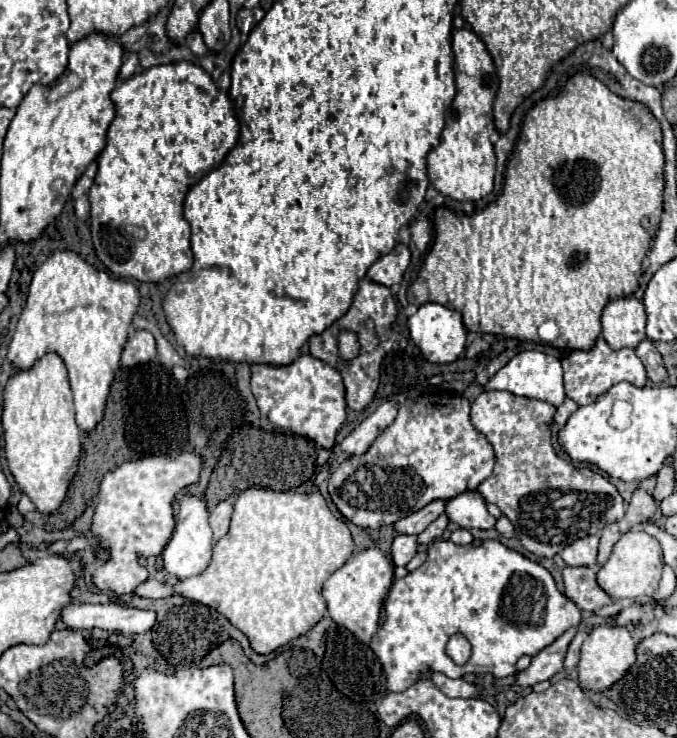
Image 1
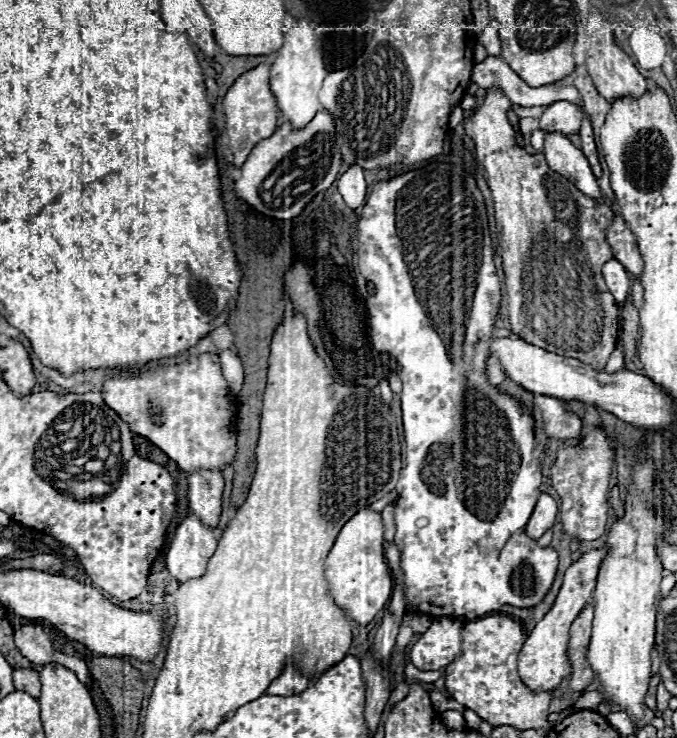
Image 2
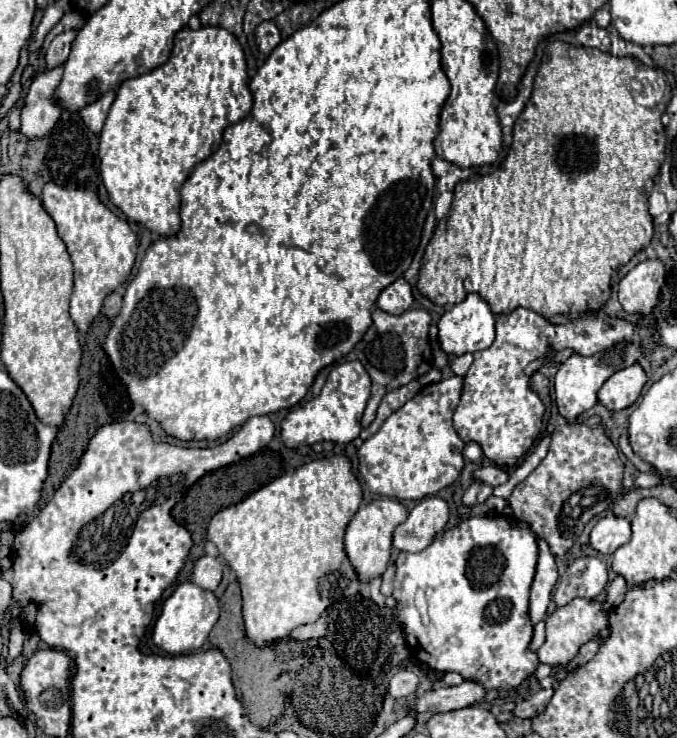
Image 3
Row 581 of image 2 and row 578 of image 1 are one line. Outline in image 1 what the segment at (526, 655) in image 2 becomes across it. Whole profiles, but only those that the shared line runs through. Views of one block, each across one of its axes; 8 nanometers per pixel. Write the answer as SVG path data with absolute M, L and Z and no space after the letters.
M566 566L564 572L564 586L566 596L574 600L574 604L586 612L596 612L602 606L612 604L614 600L598 586L596 570L594 568L570 568Z

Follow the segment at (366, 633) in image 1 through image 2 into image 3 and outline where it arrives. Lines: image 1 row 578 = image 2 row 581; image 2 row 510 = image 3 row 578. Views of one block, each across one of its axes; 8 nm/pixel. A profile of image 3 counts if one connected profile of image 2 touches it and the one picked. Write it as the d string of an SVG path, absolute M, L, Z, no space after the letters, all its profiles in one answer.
M380 498L380 500L372 500L370 504L360 506L360 510L348 522L346 536L344 536L344 552L350 564L354 566L358 580L362 584L368 584L372 578L384 574L390 562L390 552L392 552L392 532L406 518L408 518L408 510L400 502Z

